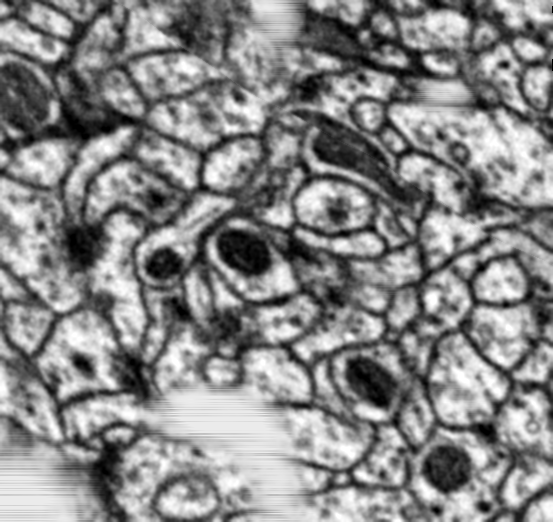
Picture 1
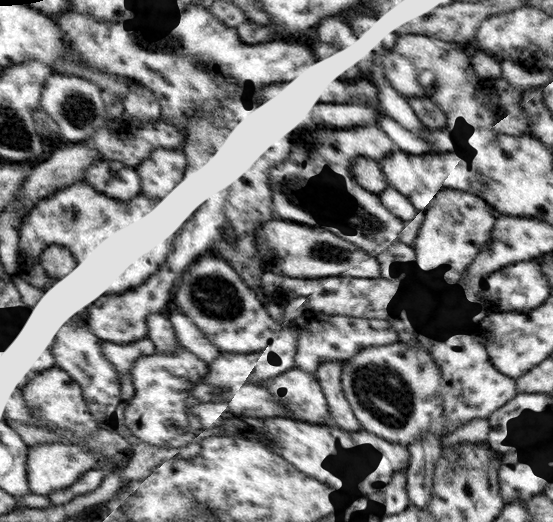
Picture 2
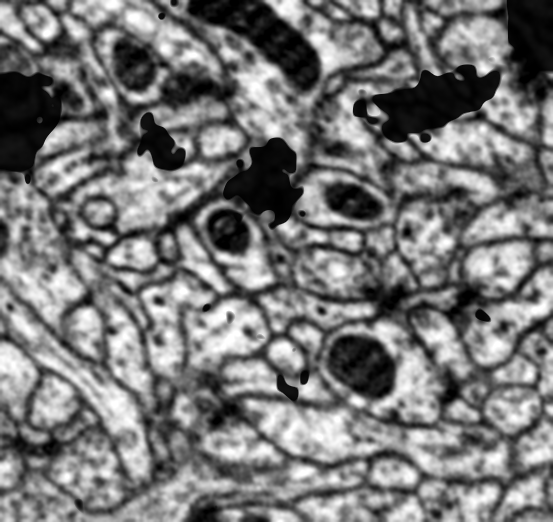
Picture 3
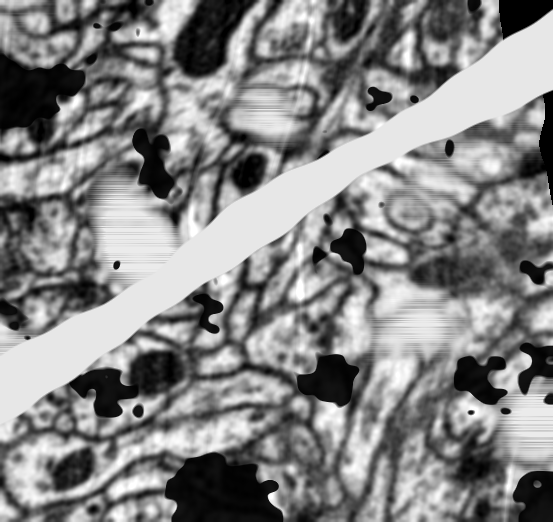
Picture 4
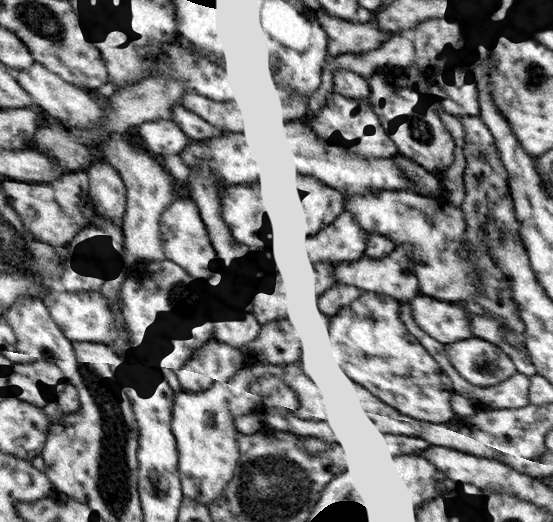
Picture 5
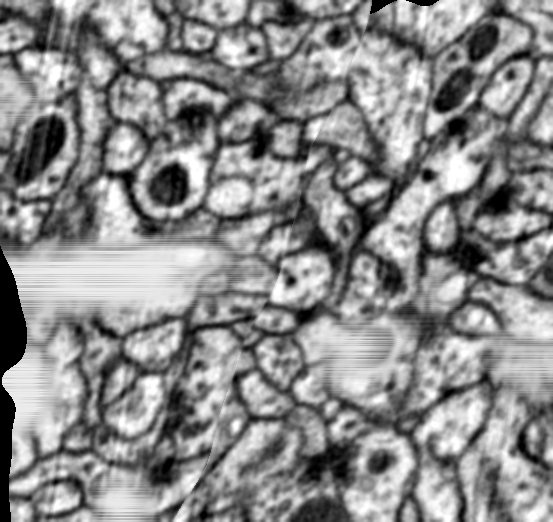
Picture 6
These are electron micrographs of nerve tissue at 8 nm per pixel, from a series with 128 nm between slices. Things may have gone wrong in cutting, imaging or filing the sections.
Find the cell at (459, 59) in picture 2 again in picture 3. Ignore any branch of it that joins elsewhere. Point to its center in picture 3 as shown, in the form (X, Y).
(507, 87)

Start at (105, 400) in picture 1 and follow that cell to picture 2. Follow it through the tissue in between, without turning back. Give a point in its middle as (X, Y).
(53, 467)

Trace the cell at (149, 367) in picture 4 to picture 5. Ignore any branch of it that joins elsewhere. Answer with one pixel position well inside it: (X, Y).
(369, 349)

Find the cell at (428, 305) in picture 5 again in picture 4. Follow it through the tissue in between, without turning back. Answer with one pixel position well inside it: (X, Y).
(41, 307)

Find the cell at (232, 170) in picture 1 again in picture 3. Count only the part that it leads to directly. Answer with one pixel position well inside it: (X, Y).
(224, 140)

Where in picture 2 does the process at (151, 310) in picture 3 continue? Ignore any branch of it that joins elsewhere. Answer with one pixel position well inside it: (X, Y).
(154, 415)

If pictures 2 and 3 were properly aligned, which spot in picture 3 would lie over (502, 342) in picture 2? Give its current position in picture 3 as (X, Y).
(474, 325)

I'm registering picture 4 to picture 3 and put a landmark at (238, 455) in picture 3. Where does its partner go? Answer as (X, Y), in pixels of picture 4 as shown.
(284, 466)

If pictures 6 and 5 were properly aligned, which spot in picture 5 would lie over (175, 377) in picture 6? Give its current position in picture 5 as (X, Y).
(428, 347)

